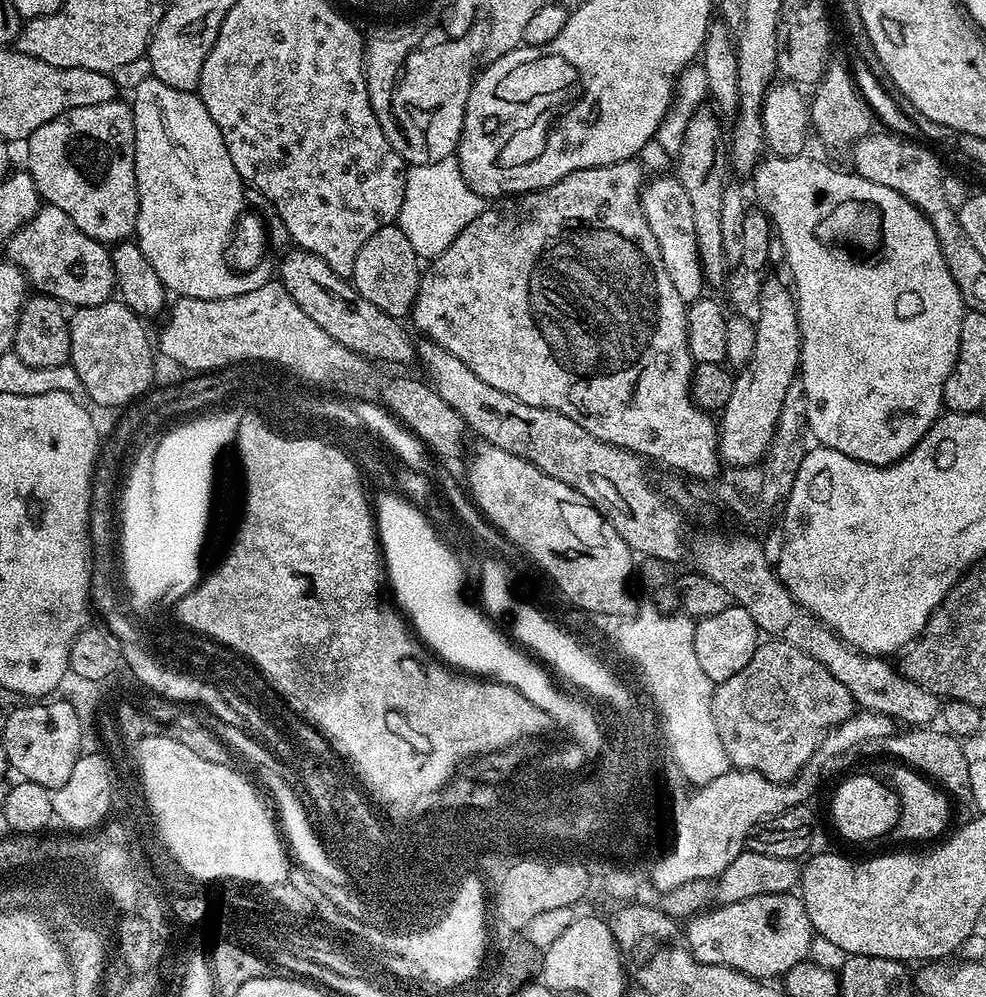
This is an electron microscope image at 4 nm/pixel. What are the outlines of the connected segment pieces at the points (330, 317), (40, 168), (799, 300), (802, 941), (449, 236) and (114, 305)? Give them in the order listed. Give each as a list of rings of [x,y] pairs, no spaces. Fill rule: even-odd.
[[[293,247],[285,251],[283,256],[280,268],[278,264],[280,283],[284,285],[290,298],[298,302],[298,310],[302,310],[302,314],[306,314],[310,322],[318,322],[318,326],[322,326],[322,330],[326,330],[330,338],[361,358],[369,356],[384,364],[408,364],[417,359],[418,344],[417,341],[412,341],[413,333],[408,333],[397,317],[378,310],[374,302],[366,302],[366,298],[358,294],[355,286],[345,277],[334,274],[334,270],[330,270],[330,266],[326,266],[326,262],[318,258],[318,254]]]
[[[117,98],[110,102],[102,102],[102,106],[78,106],[74,110],[70,110],[66,114],[62,114],[58,118],[54,118],[50,122],[46,122],[42,126],[38,126],[38,130],[34,130],[34,134],[29,136],[26,141],[28,147],[28,164],[26,171],[34,178],[34,186],[40,192],[40,199],[44,204],[53,204],[58,206],[58,210],[64,211],[70,217],[70,222],[74,222],[74,226],[78,226],[78,230],[82,230],[82,234],[86,234],[90,238],[99,240],[105,246],[120,243],[121,240],[127,240],[136,231],[136,219],[138,218],[138,190],[136,189],[136,167],[134,166],[134,142],[136,141],[136,131],[134,130],[134,122],[132,121],[132,110],[127,103],[122,102],[123,99]]]
[[[805,154],[794,158],[782,158],[769,155],[761,159],[750,176],[753,186],[756,187],[757,198],[764,200],[760,202],[772,222],[779,247],[780,244],[784,247],[784,256],[788,259],[789,270],[792,271],[791,283],[794,285],[796,313],[800,323],[798,376],[806,390],[808,432],[817,445],[838,450],[858,462],[874,466],[892,464],[896,460],[901,460],[928,433],[932,423],[942,415],[946,378],[950,378],[960,349],[960,331],[966,311],[964,299],[958,290],[958,282],[954,282],[954,274],[950,274],[950,266],[946,266],[946,258],[942,254],[938,234],[934,234],[934,226],[910,201],[902,198],[898,190],[890,190],[890,186],[878,186],[878,182],[870,182],[866,178],[857,176],[852,170],[839,172],[838,169],[831,168],[820,160],[811,160],[810,156]]]
[[[792,892],[720,904],[692,917],[686,924],[686,943],[698,963],[725,964],[727,968],[739,968],[746,975],[763,981],[781,977],[795,964],[805,963],[812,940],[814,933],[806,906],[799,895]]]
[[[449,158],[442,162],[430,162],[429,164],[414,164],[408,168],[406,174],[406,194],[402,200],[398,227],[402,230],[402,234],[406,234],[406,238],[410,238],[410,246],[414,246],[416,255],[421,261],[431,262],[448,249],[450,242],[454,242],[454,238],[458,238],[458,234],[462,234],[462,230],[466,230],[466,226],[470,226],[470,222],[474,222],[474,218],[478,218],[478,214],[482,214],[485,207],[485,197],[476,193],[466,182],[460,165],[455,159]]]
[[[109,298],[98,306],[76,308],[73,313],[68,322],[72,343],[70,363],[74,370],[78,370],[78,378],[82,378],[84,396],[92,399],[100,408],[113,410],[123,410],[136,403],[153,387],[152,379],[156,376],[157,357],[154,355],[154,340],[153,337],[152,340],[148,337],[148,332],[144,329],[145,321],[136,316],[134,310],[130,310],[130,306],[126,306],[119,298]]]

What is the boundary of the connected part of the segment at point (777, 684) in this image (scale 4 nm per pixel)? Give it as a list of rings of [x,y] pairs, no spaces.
[[[765,639],[756,645],[754,658],[734,678],[715,685],[712,694],[712,721],[722,738],[722,746],[728,755],[728,763],[742,772],[761,772],[779,784],[789,783],[801,775],[800,772],[812,760],[815,752],[821,751],[824,734],[829,728],[836,728],[854,711],[850,690],[822,666],[810,654],[798,650],[781,640]]]

